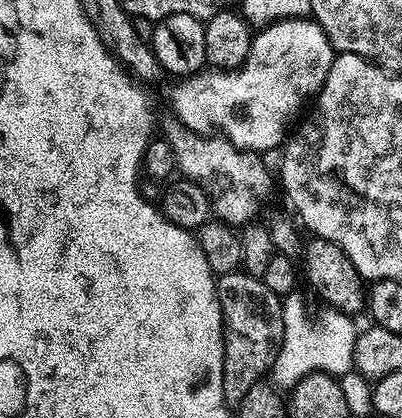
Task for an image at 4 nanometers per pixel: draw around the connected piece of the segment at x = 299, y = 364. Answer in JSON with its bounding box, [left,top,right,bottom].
[268,291,358,392]

